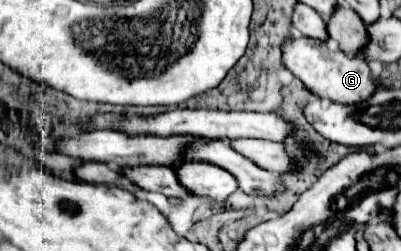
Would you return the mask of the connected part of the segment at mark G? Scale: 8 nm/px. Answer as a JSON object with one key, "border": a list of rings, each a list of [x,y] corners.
{"border":[[[306,37],[300,39],[288,39],[282,45],[282,61],[284,65],[296,75],[308,91],[312,91],[318,97],[330,99],[340,105],[358,105],[366,99],[370,99],[376,89],[380,89],[378,81],[372,75],[372,69],[368,67],[366,61],[360,57],[350,57],[338,49],[336,43],[332,41],[312,41]]]}

